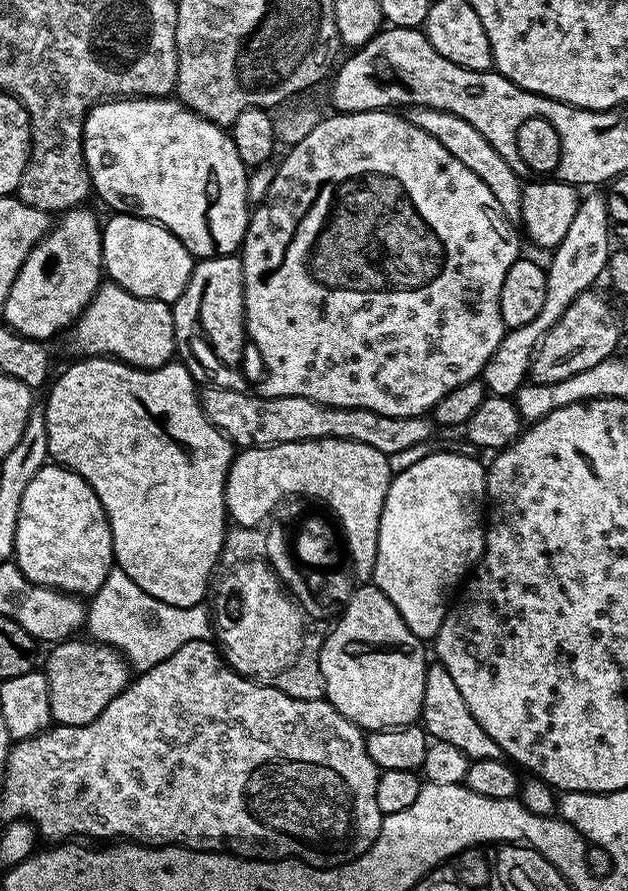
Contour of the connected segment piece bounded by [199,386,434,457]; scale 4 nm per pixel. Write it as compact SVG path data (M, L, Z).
M204 386L199 389L200 405L206 414L206 418L213 426L216 427L223 436L228 437L237 449L243 450L245 448L265 448L266 446L274 446L275 444L285 444L286 442L302 442L303 440L321 440L322 438L342 438L343 440L353 440L354 442L362 442L366 446L374 446L374 450L378 450L384 456L393 456L402 450L410 450L410 446L418 446L419 444L428 444L431 441L432 428L434 424L427 415L423 416L391 416L390 414L378 414L374 410L362 410L361 408L331 408L325 404L314 402L310 398L298 398L297 396L265 396L263 394L255 394L251 396L251 391L245 390L239 392L238 390L230 390L229 388L213 388L211 386Z

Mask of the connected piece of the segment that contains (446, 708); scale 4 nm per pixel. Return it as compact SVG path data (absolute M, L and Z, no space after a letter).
M439 662L429 663L426 670L419 723L433 741L451 744L468 757L469 761L482 758L505 759L505 754L498 746L498 742L494 742L494 738L490 738L490 734L486 734L486 730L478 726L478 718L470 714L470 706L466 706L458 686L454 683L454 678L450 678L446 666L442 666Z

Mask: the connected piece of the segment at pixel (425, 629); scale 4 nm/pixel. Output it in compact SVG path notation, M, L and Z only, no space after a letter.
M429 451L427 456L392 477L382 510L374 584L394 602L398 614L402 614L402 622L420 640L428 642L435 638L454 593L484 556L487 491L485 465L460 452Z

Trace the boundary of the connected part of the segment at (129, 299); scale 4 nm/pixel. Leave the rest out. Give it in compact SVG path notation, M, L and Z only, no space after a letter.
M111 282L101 283L84 313L72 325L70 335L72 348L81 357L107 356L132 368L161 368L173 359L176 351L171 307L160 300L138 298Z

